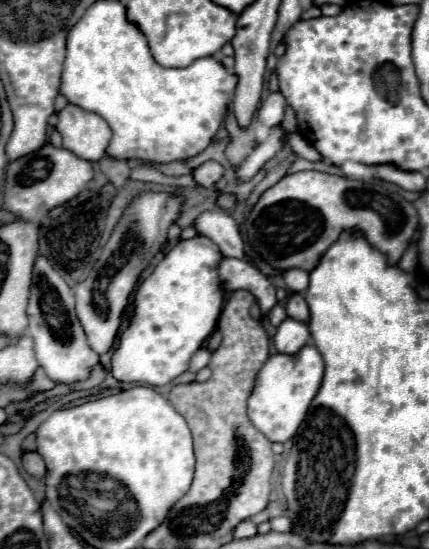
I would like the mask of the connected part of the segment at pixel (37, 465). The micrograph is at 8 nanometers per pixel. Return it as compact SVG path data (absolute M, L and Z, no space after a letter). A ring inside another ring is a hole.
M26 452L24 458L22 458L22 462L24 462L26 472L30 472L30 476L34 476L34 478L38 478L38 480L42 480L42 478L46 476L46 466L44 466L44 460L42 460L40 454L36 454L36 452Z

